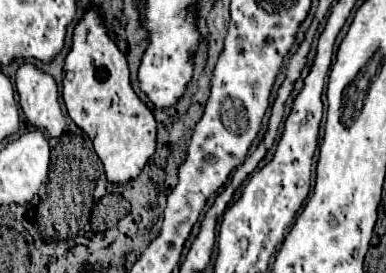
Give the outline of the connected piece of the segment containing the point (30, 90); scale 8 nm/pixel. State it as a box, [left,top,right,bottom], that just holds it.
[16,62,64,136]

